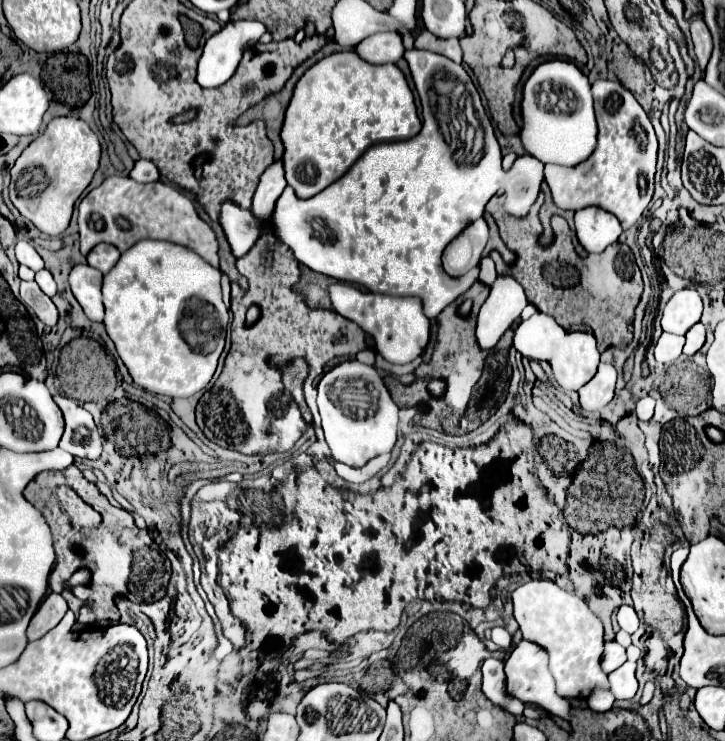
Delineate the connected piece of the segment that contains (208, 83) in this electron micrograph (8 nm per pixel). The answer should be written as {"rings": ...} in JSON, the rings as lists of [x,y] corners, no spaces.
{"rings":[[[228,21],[216,35],[206,41],[198,63],[198,83],[206,89],[226,83],[250,45],[258,43],[266,27],[258,21]]]}

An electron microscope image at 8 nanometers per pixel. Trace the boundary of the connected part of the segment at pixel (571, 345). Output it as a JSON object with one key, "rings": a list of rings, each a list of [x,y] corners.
{"rings":[[[576,331],[568,333],[564,345],[552,357],[550,365],[554,371],[554,381],[564,391],[578,391],[588,383],[600,363],[600,351],[592,333]]]}

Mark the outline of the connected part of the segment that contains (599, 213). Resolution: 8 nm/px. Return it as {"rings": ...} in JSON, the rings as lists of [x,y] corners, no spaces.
{"rings":[[[586,207],[576,211],[574,221],[576,237],[588,253],[602,253],[608,245],[616,243],[622,233],[620,221],[600,207]]]}

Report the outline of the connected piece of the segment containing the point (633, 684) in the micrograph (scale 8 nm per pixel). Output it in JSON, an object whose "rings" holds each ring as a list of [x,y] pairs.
{"rings":[[[628,657],[624,665],[620,665],[616,671],[608,675],[610,679],[610,691],[616,699],[632,699],[638,691],[638,679],[636,679],[636,659]]]}

